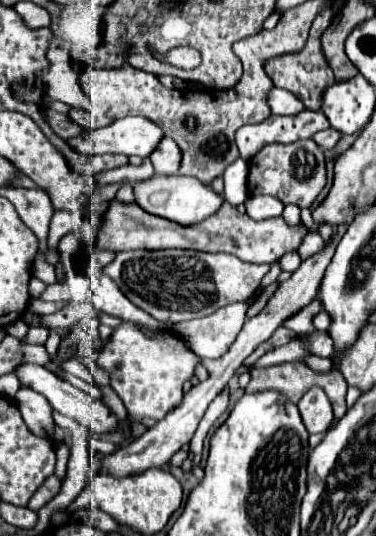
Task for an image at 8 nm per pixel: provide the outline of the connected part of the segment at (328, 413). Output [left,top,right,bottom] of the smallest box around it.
[299,387,333,433]

